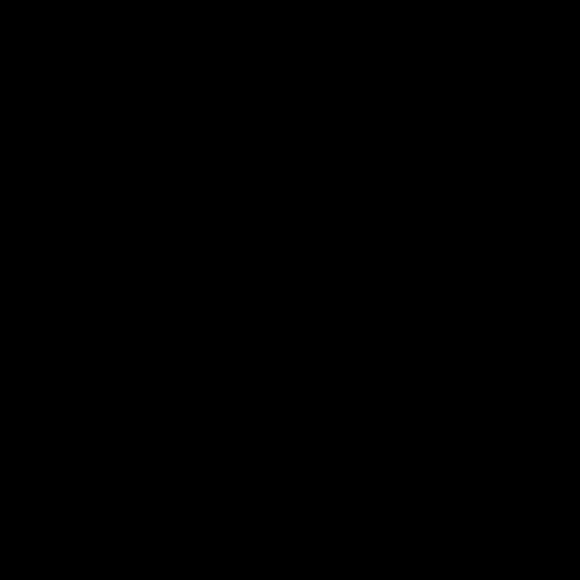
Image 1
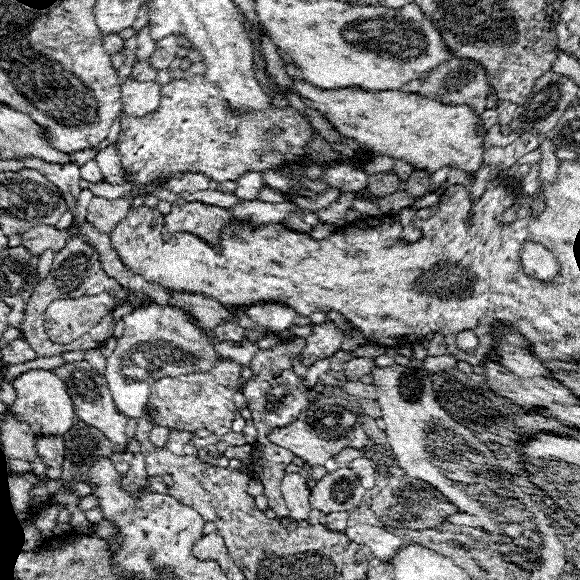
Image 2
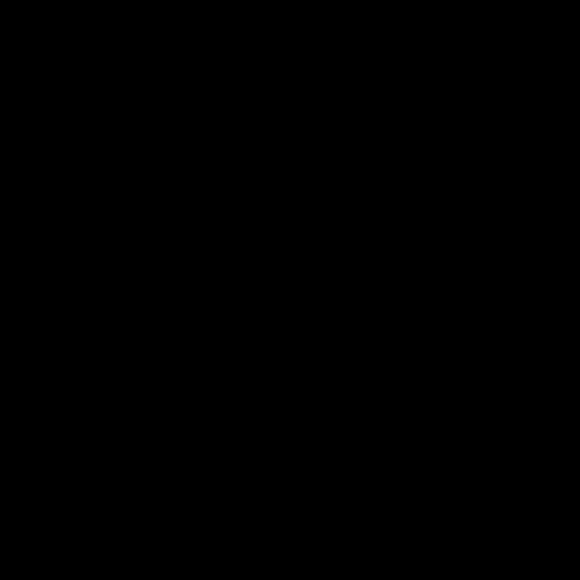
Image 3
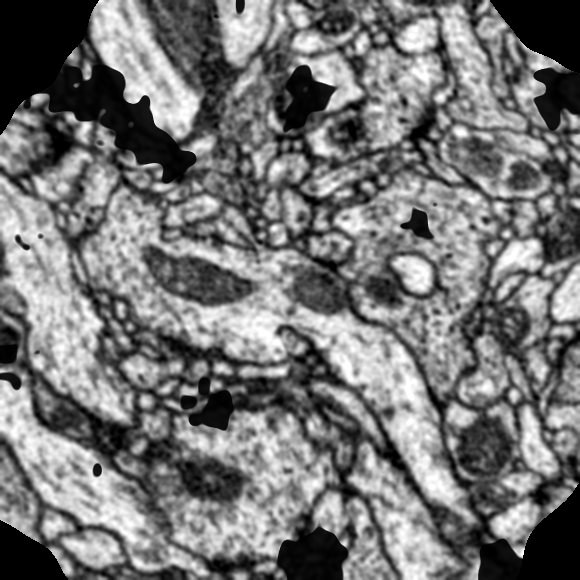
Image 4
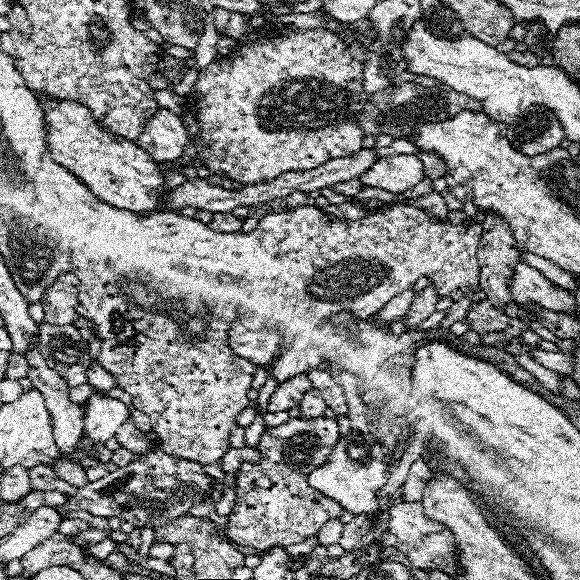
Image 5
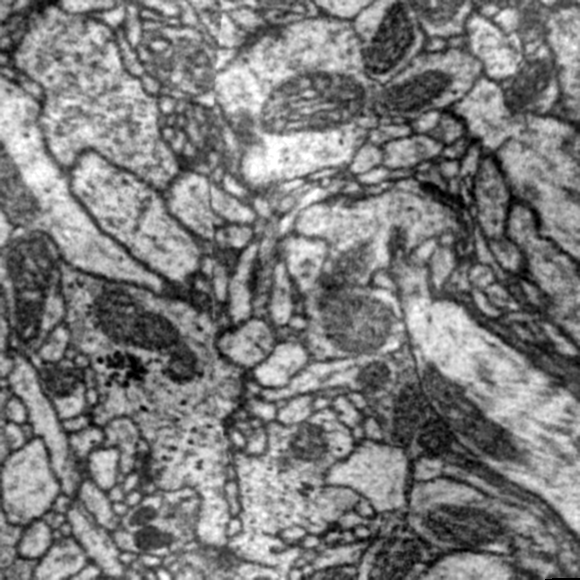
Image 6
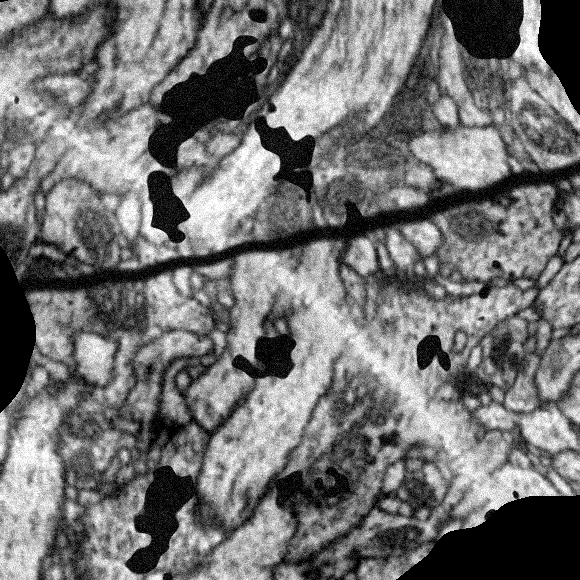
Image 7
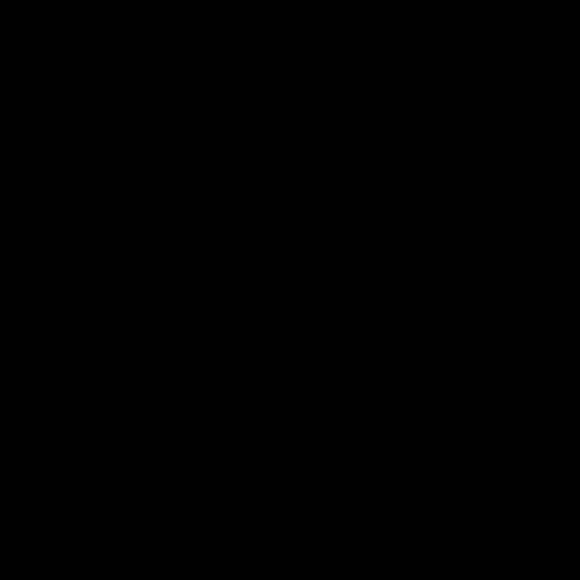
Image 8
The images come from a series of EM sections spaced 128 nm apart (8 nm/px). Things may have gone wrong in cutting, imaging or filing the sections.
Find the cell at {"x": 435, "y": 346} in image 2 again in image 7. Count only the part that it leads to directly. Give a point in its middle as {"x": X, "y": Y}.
{"x": 269, "y": 52}

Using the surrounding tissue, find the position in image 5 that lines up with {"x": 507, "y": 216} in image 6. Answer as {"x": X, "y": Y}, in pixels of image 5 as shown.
{"x": 509, "y": 241}

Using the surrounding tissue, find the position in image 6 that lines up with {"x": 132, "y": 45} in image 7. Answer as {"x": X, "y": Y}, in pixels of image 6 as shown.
{"x": 562, "y": 171}

